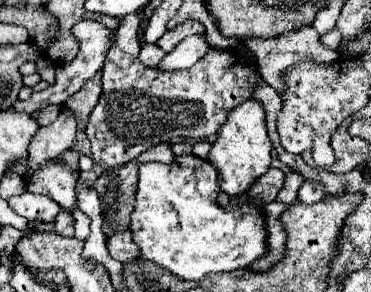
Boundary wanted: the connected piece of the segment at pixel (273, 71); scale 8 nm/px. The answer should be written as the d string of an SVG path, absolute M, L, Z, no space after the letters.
M302 26L300 30L292 30L292 32L274 36L274 38L248 38L248 40L244 42L244 46L254 52L262 80L268 82L268 84L270 84L274 90L278 90L280 94L282 94L282 70L290 68L294 62L302 62L302 60L334 62L334 60L338 60L338 52L330 50L328 46L324 46L324 44L320 42L318 32L314 30L314 26Z

